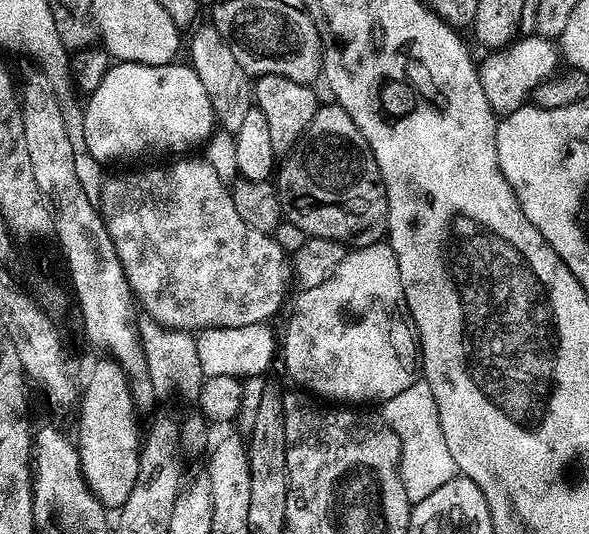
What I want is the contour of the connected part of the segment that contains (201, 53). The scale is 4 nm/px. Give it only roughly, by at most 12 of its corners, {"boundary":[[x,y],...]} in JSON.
{"boundary":[[214,25],[189,62],[216,123],[235,135],[254,105],[252,77]]}

